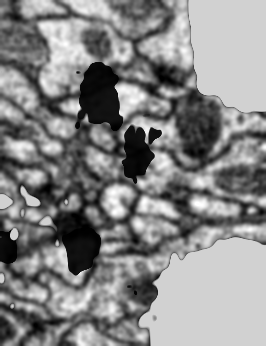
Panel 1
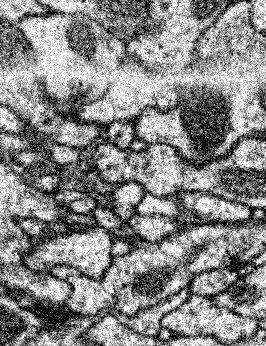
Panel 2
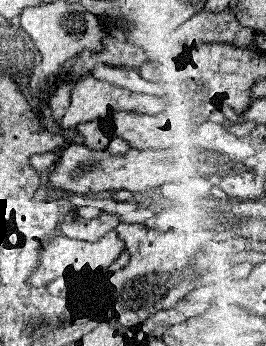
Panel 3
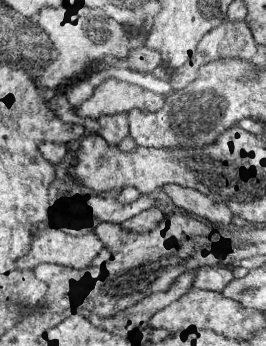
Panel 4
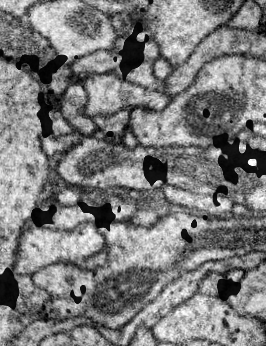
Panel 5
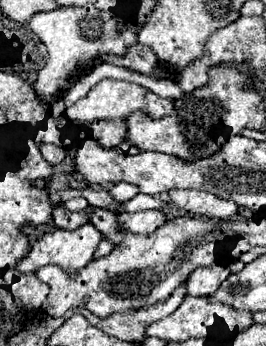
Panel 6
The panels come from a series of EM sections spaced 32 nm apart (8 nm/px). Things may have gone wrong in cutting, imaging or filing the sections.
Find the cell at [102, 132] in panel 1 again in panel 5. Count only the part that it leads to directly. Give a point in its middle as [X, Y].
[114, 125]

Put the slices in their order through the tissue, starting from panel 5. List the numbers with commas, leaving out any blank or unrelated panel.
5, 3, 4, 6, 2, 1

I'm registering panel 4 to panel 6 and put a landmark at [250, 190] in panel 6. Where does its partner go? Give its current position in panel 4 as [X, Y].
[246, 199]

